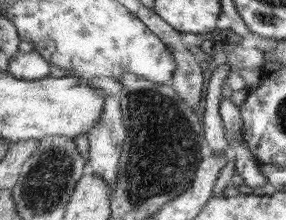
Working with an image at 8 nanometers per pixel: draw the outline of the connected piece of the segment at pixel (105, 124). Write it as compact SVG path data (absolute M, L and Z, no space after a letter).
M104 94L104 114L88 132L87 155L90 173L102 177L112 192L115 190L120 155L123 154L127 134L127 126L123 122L123 103L118 103L112 95Z

